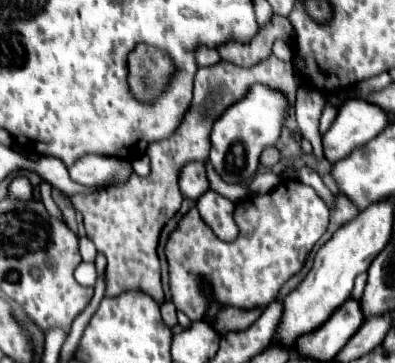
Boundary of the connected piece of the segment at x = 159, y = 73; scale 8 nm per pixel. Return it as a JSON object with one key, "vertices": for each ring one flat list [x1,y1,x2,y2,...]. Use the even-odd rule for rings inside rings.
{"vertices":[[136,46,136,50,129,54,128,68,128,83,134,97,152,103,170,78,172,62,156,48]]}

